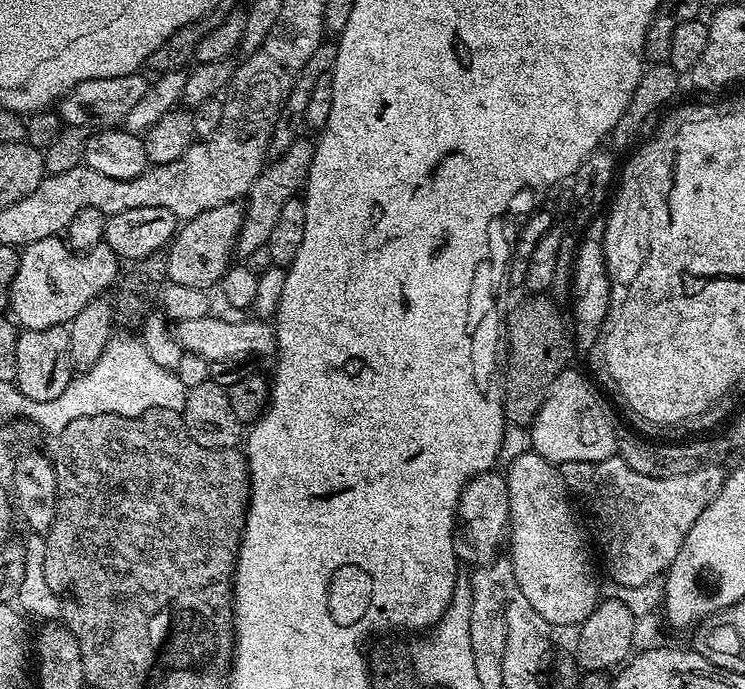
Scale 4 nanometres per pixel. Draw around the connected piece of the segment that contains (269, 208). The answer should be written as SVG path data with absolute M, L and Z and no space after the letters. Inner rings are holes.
M299 138L281 156L275 157L261 170L260 177L252 183L252 189L248 191L246 197L242 226L238 230L236 239L235 255L237 257L246 258L254 254L258 246L268 243L270 233L278 223L278 214L282 214L282 206L286 206L286 202L297 199L298 193L308 180L308 171L315 153L316 149L311 139L308 141L306 138Z

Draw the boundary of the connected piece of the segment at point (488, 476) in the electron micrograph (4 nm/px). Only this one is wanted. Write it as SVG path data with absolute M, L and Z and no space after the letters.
M499 471L483 472L467 484L462 490L456 507L458 521L458 539L456 554L461 561L476 560L477 565L488 563L497 555L500 543L505 543L509 535L508 519L510 518L510 494L508 482Z

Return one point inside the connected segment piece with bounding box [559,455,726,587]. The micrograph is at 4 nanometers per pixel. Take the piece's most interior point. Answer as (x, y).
(641, 522)

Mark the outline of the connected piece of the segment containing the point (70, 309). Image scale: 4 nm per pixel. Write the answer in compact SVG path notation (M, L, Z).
M60 236L42 238L20 252L20 265L8 291L7 307L12 308L15 323L24 330L67 325L88 302L117 283L120 267L116 252L106 243L77 254Z

